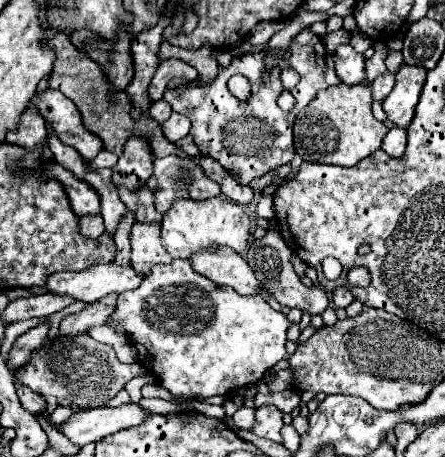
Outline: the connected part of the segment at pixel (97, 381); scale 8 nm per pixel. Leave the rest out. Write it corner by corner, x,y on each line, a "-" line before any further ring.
77,335
47,339
47,343
35,351
31,361
17,373
17,381
39,391
47,401
47,413
53,413
57,405
77,405
83,409
103,407
105,401
115,397
129,379
147,373
149,371
141,363
121,363
111,345
97,343
89,335

